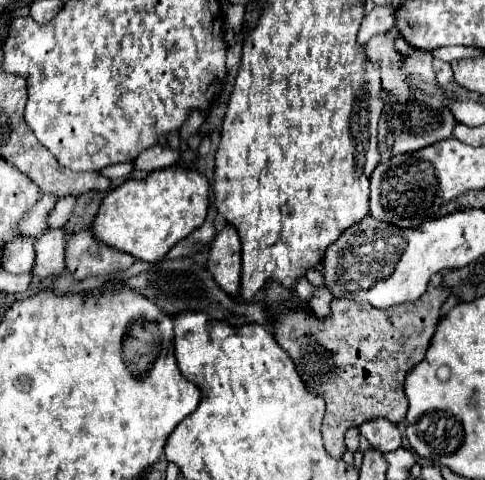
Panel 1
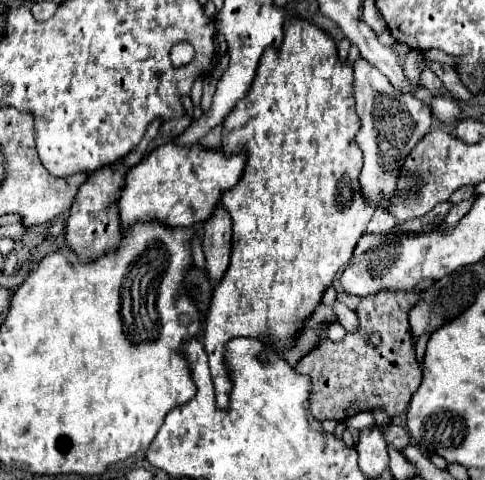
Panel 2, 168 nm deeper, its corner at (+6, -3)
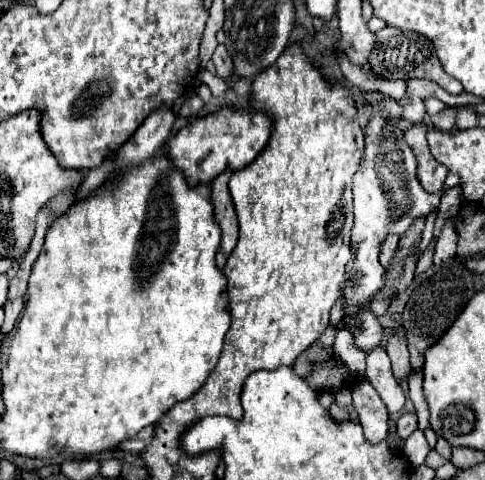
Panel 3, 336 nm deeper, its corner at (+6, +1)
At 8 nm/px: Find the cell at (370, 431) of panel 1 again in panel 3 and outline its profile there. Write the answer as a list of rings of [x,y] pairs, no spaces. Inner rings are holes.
[[[411,412],[401,414],[396,421],[396,431],[398,435],[405,440],[405,438],[409,438],[415,430],[417,430],[417,414],[411,414]]]

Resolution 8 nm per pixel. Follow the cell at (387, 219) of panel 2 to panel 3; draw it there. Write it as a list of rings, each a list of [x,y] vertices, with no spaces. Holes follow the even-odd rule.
[[[391,234],[389,240],[383,242],[383,246],[381,246],[381,264],[383,264],[383,266],[391,266],[393,254],[395,254],[395,250],[397,250],[397,240],[399,240],[399,236],[397,236],[397,234]]]

